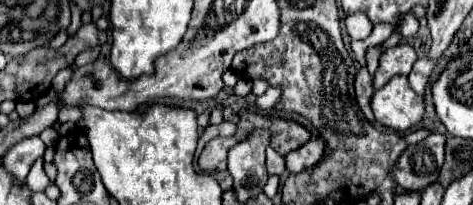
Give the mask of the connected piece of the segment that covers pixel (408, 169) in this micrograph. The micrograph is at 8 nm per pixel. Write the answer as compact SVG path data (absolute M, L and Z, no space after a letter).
M430 133L424 141L408 145L398 163L392 165L390 177L402 189L424 189L438 179L444 163L444 141L440 133Z

